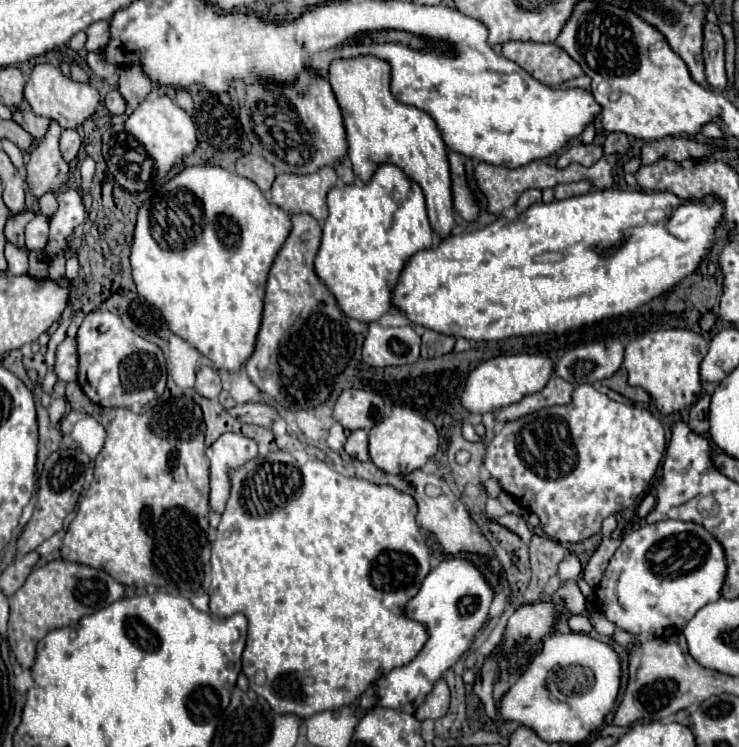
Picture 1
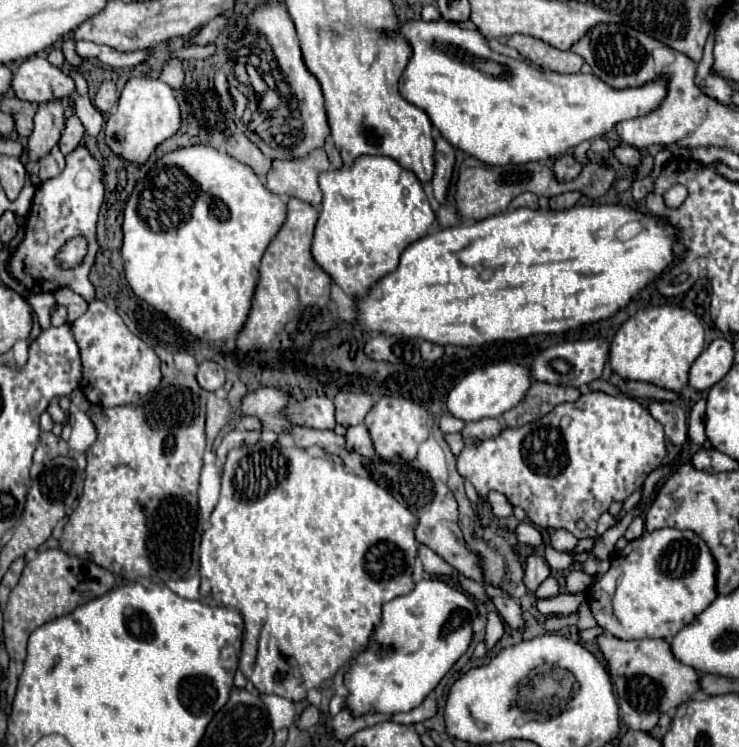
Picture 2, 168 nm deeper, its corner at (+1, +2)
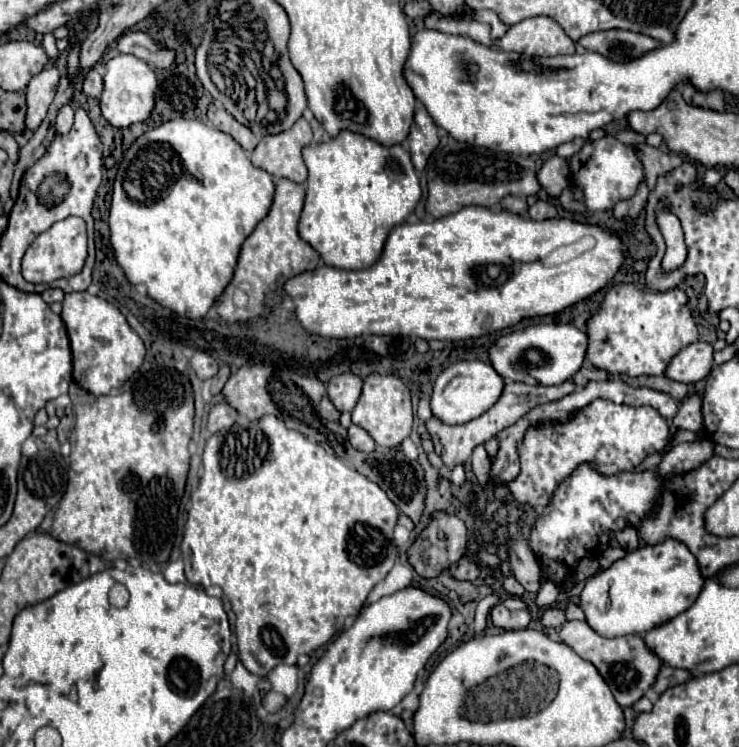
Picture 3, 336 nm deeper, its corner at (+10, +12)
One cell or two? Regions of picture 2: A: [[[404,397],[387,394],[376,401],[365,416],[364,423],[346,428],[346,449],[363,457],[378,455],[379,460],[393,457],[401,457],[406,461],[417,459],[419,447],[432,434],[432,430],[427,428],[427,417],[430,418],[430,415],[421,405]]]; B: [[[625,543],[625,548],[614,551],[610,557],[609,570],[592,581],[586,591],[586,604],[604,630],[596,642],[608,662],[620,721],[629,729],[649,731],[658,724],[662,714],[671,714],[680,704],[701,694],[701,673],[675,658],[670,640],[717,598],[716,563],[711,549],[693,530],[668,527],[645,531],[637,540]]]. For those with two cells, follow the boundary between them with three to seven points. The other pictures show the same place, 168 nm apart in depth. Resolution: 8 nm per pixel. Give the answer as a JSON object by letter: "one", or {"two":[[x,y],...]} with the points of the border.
{"A":{"two":[[364,423],[370,439],[376,454]]},"B":{"two":[[604,633],[611,633],[622,639],[639,639],[646,636],[662,637],[669,641]]}}

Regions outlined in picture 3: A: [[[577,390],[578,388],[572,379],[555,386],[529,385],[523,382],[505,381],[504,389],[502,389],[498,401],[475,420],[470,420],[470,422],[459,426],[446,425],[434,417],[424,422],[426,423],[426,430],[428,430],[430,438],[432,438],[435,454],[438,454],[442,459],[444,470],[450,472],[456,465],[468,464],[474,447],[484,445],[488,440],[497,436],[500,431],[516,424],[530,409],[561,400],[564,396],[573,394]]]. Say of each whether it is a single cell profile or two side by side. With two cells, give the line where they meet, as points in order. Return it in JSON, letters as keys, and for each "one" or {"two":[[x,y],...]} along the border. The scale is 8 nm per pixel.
{"A":"one"}

